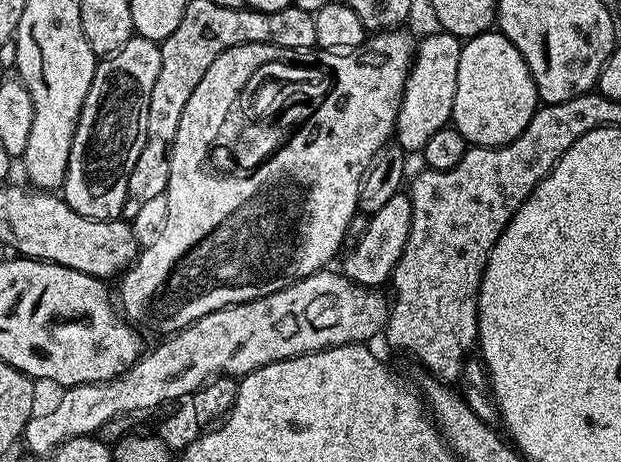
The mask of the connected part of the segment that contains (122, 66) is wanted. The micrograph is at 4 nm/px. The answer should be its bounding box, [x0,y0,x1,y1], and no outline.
[62,34,162,220]

